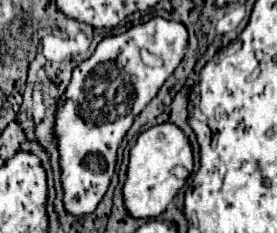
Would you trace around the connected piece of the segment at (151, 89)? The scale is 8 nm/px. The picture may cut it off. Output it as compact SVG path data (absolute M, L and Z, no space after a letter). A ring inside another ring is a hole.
M152 18L144 24L132 26L124 34L104 38L94 50L94 68L92 56L74 68L68 88L58 98L54 124L60 184L64 192L62 204L68 214L84 216L96 210L108 190L110 178L114 176L118 144L132 126L134 118L182 62L186 44L188 32L182 22ZM130 56L138 60L122 62ZM116 62L120 62L118 68L114 68ZM92 74L98 78L122 78L122 82L92 82Z

